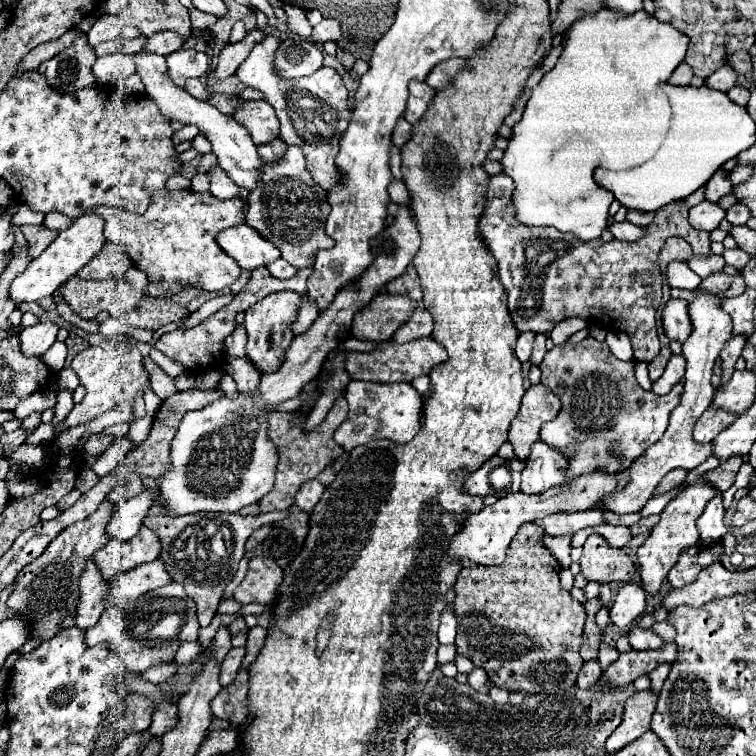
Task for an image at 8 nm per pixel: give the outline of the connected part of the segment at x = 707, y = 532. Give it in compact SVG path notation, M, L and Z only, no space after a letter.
M716 495L696 523L700 537L704 541L720 541L726 535L726 525L722 519L724 519L724 505L722 505L722 497Z

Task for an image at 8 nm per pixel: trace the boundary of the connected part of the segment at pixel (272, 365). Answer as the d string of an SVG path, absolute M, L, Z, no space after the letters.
M280 291L280 293L270 293L266 295L262 301L258 301L256 305L246 309L246 319L244 319L244 327L248 331L248 353L246 357L258 365L258 369L262 373L268 371L276 371L280 367L280 361L284 359L284 351L288 349L290 341L294 339L294 333L290 329L296 311L300 307L300 299L302 295L292 293L292 291Z

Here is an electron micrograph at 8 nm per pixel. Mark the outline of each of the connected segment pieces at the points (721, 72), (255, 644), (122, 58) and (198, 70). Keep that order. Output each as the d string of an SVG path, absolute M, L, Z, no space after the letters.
M722 65L720 69L716 69L716 73L712 73L706 79L706 85L716 91L728 91L734 83L736 83L736 73L730 65Z
M262 627L250 629L250 633L248 633L248 643L246 643L246 657L244 657L244 661L242 661L242 667L244 667L244 669L248 669L248 665L258 657L258 651L260 651L264 639L266 639L266 629L262 629Z
M112 53L112 55L98 57L96 63L92 65L92 73L100 83L116 83L124 77L130 77L136 73L134 55Z
M180 49L176 53L170 53L166 61L168 61L168 75L180 87L184 87L186 77L202 77L208 71L206 53L198 53L194 49Z

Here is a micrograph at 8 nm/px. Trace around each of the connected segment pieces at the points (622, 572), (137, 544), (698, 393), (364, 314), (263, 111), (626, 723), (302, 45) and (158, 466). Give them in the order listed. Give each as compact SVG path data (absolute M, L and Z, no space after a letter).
M590 535L586 539L580 569L588 581L600 583L630 583L636 575L632 559L622 549L610 547L602 535Z
M140 527L138 535L130 541L110 539L102 549L94 553L94 561L100 567L102 577L110 581L112 577L118 577L128 569L158 559L158 555L160 555L158 535L148 527Z
M694 289L694 299L688 301L688 313L692 321L692 333L688 341L682 343L682 355L686 357L686 381L684 381L684 393L680 405L672 411L670 415L670 425L662 439L656 445L650 445L644 451L644 465L636 465L632 469L632 477L628 479L628 485L620 489L620 493L612 493L612 497L604 499L604 509L614 511L614 513L634 513L640 511L646 501L650 499L654 487L662 481L662 477L672 471L672 469L684 469L692 471L700 463L704 463L712 455L712 445L696 445L692 441L692 427L698 421L698 417L710 407L714 387L712 387L712 375L714 375L714 361L720 355L720 349L724 347L724 341L732 335L732 321L728 313L722 311L720 303L724 301L724 295L712 293L712 291L702 291Z
M376 295L368 307L354 315L350 333L360 341L380 343L394 335L394 331L412 315L416 301L406 295Z
M258 99L258 101L240 101L234 111L232 111L232 117L242 123L250 135L252 135L252 141L256 145L262 145L262 143L268 143L272 141L274 137L278 137L278 119L276 119L276 113L274 109Z
M652 689L634 693L626 701L622 723L606 741L606 753L614 753L624 745L632 743L634 739L642 737L650 729L650 719L656 709L656 703L658 703L658 693L654 693Z
M290 35L276 51L276 71L280 71L280 77L304 77L320 67L324 67L324 51L308 39Z
M188 389L188 391L180 391L180 393L174 393L172 397L168 397L162 407L158 409L156 417L154 417L154 425L152 425L152 431L148 435L148 439L134 451L130 451L122 463L118 465L120 473L126 475L130 471L138 473L138 475L148 475L152 479L158 479L160 473L164 473L164 469L168 469L168 457L170 457L170 441L174 439L174 433L178 429L178 423L180 419L184 417L186 411L192 411L192 409L200 409L212 401L216 401L216 397L220 397L220 389L210 389L210 391L194 391L194 389Z

